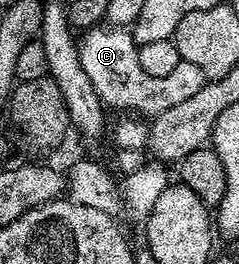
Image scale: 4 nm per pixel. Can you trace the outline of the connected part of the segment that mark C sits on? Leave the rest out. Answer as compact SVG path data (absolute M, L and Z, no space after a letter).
M108 25L91 27L81 34L78 52L84 73L88 74L103 104L110 109L119 107L122 113L137 113L142 117L159 115L164 113L164 109L172 109L172 105L180 105L180 101L192 97L192 93L196 93L196 89L200 89L204 82L200 69L184 62L176 65L168 77L150 76L140 66L138 44L127 28L112 28Z

